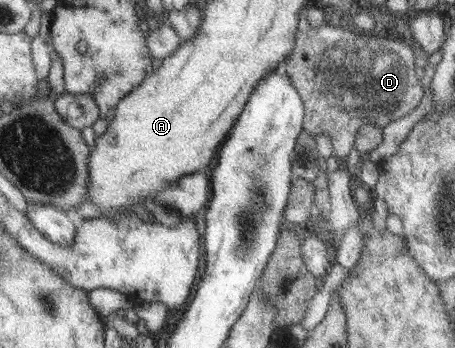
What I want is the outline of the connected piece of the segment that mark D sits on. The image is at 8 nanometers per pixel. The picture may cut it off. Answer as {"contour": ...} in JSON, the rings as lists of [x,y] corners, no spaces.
{"contour":[[[303,17],[296,35],[292,55],[279,66],[302,93],[305,103],[304,128],[311,135],[328,134],[333,142],[334,156],[344,165],[350,150],[356,146],[358,130],[373,124],[385,127],[414,110],[424,98],[424,90],[414,72],[414,52],[403,42],[389,40],[377,33],[357,32],[347,25],[339,28],[327,24],[318,29]]]}

